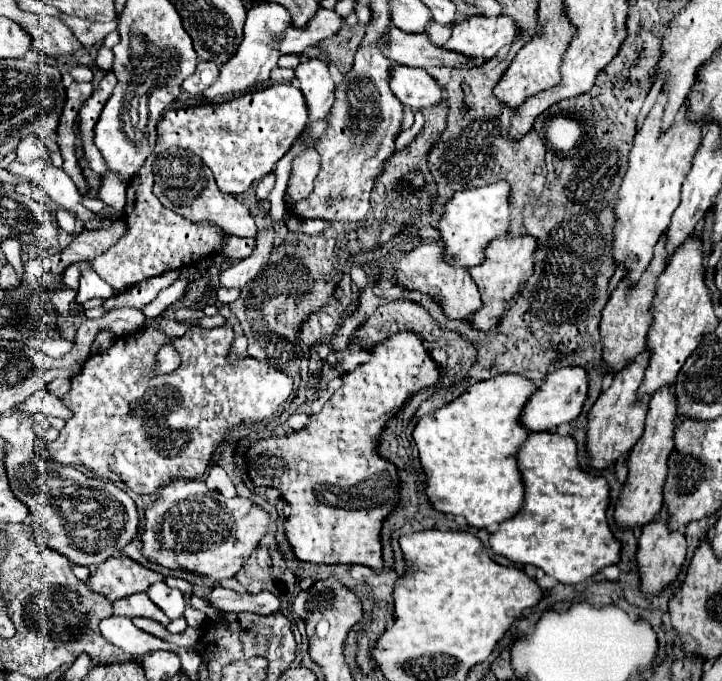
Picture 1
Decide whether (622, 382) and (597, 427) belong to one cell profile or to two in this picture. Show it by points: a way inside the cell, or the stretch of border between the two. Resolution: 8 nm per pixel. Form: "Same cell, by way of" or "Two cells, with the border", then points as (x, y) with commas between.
Same cell, by way of (606, 404)

